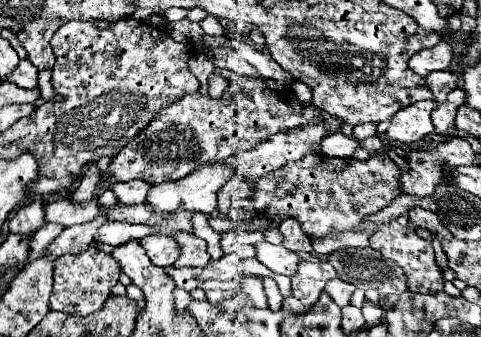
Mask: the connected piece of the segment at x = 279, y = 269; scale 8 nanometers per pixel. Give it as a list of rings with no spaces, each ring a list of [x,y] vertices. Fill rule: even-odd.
[[[266,241],[256,243],[256,255],[258,261],[262,265],[266,265],[270,271],[280,273],[280,275],[294,275],[296,273],[296,265],[300,261],[300,257],[294,251],[288,251],[282,245],[270,245]]]

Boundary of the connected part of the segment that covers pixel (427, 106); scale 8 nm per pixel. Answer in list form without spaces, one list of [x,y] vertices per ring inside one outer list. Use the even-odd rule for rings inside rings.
[[[418,101],[410,107],[400,109],[390,119],[390,127],[384,133],[386,139],[394,143],[404,143],[404,145],[412,145],[420,141],[424,135],[434,131],[434,125],[430,121],[430,113],[434,107],[436,107],[434,101]]]

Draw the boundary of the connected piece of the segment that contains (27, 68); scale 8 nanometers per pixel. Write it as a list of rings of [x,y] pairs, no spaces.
[[[22,59],[18,63],[18,69],[14,71],[14,77],[10,77],[10,81],[14,81],[16,85],[24,89],[36,89],[38,87],[38,69],[28,59]]]

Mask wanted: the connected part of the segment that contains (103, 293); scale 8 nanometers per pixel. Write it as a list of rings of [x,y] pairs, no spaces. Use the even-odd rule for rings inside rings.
[[[88,249],[80,255],[62,255],[54,263],[54,289],[50,295],[50,309],[64,311],[70,315],[90,315],[102,309],[106,297],[110,295],[112,285],[118,283],[120,277],[118,261],[98,249]]]

